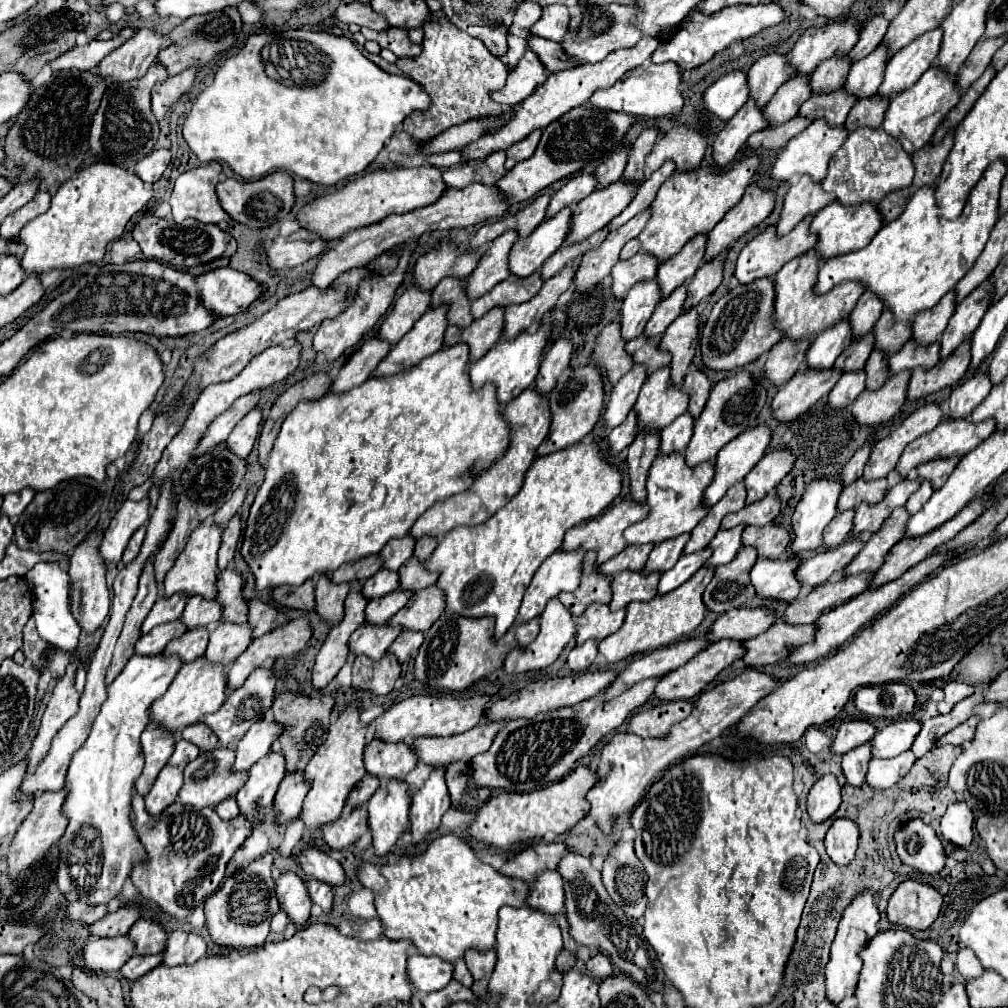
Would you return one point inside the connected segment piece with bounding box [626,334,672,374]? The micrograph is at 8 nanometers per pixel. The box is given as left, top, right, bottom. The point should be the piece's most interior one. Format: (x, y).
(644, 350)

